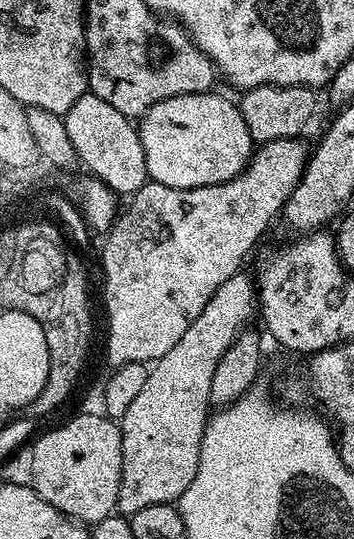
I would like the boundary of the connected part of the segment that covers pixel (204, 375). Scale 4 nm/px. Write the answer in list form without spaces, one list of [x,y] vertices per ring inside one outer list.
[[[246,272],[234,274],[205,304],[201,316],[189,324],[185,336],[165,352],[148,369],[145,385],[141,393],[129,404],[125,416],[121,419],[123,432],[123,471],[121,472],[121,488],[119,489],[118,513],[130,516],[141,512],[141,508],[149,508],[149,504],[175,504],[179,497],[193,484],[193,476],[199,471],[199,453],[201,452],[201,440],[203,429],[207,427],[209,407],[211,406],[211,385],[213,384],[213,372],[225,356],[225,352],[237,340],[237,336],[248,329],[247,322],[257,314],[257,286]]]

